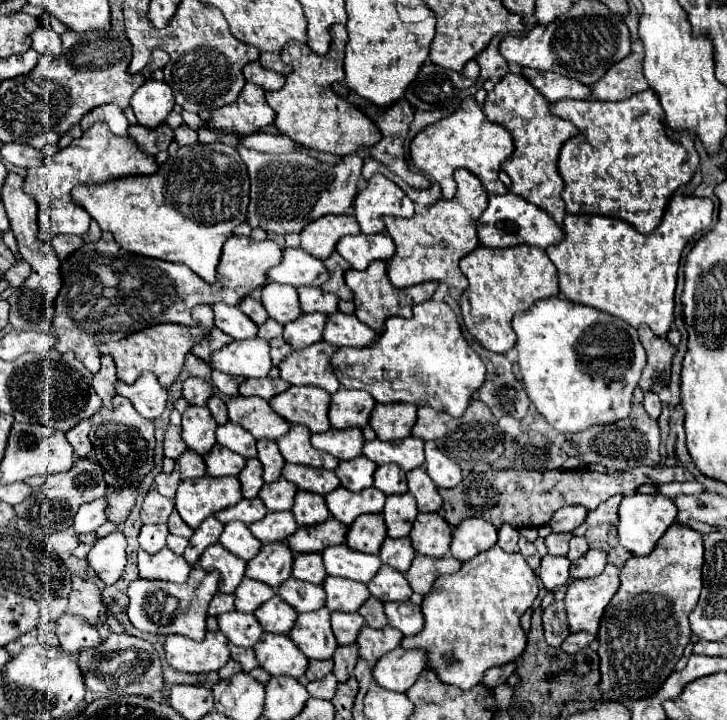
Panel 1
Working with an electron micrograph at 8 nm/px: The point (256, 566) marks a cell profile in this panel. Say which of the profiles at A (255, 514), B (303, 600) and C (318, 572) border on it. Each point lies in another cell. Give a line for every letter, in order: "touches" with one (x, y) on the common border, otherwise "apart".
A: apart
B: touches (282, 582)
C: touches (292, 565)

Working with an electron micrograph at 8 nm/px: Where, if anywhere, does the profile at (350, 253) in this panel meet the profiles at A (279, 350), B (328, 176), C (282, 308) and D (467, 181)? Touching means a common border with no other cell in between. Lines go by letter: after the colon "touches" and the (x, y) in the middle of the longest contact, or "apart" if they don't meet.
A: apart
B: apart
C: apart
D: touches (392, 242)

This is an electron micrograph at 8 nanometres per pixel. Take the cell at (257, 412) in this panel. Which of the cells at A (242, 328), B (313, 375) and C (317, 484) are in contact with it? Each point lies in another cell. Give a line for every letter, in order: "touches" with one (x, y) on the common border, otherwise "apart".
A: apart
B: apart
C: apart

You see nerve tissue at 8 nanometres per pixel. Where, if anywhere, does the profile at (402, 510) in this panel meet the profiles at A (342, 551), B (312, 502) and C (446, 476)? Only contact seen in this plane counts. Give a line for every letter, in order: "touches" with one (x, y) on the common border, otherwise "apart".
A: apart
B: apart
C: apart

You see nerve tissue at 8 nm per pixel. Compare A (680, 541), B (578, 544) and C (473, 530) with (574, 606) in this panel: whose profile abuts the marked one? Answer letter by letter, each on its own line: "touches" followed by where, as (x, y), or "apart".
A: touches (609, 602)
B: apart
C: apart

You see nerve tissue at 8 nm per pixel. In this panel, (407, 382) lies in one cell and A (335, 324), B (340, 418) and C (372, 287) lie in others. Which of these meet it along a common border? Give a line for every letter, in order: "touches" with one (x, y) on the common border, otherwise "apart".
A: touches (357, 346)
B: touches (362, 390)
C: touches (402, 315)

